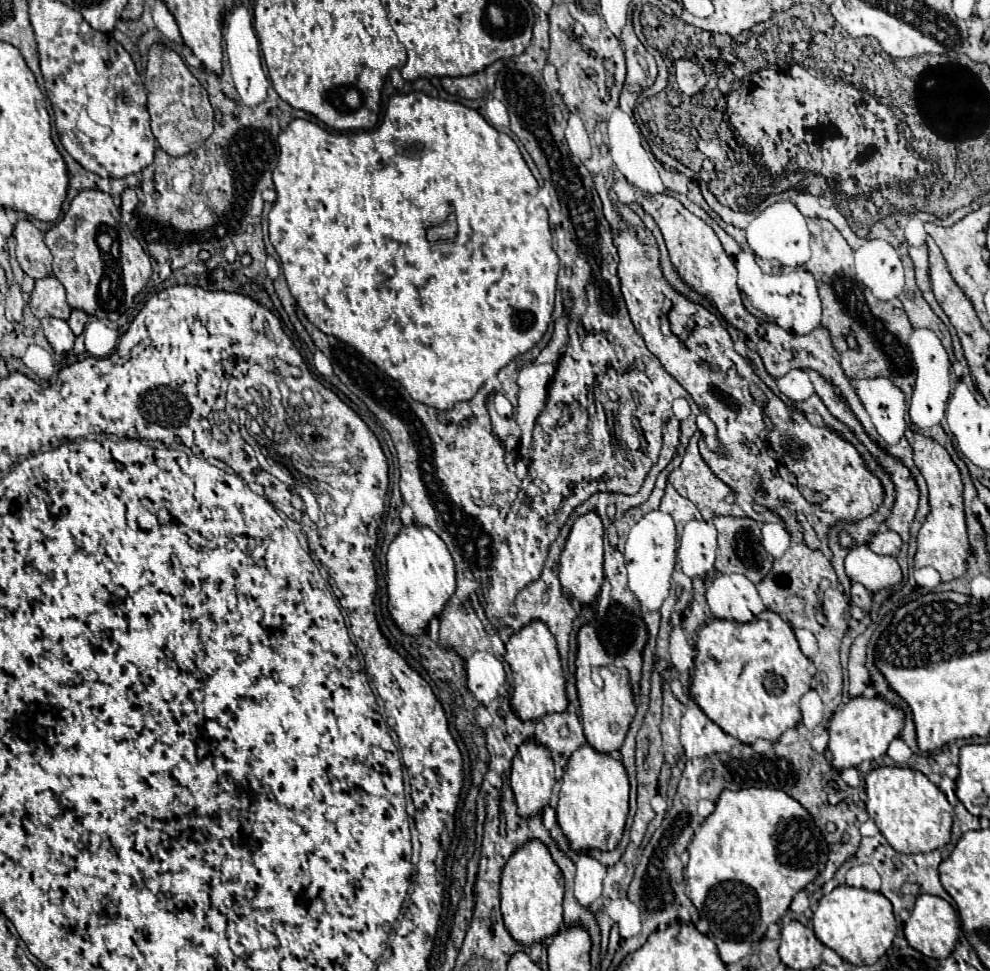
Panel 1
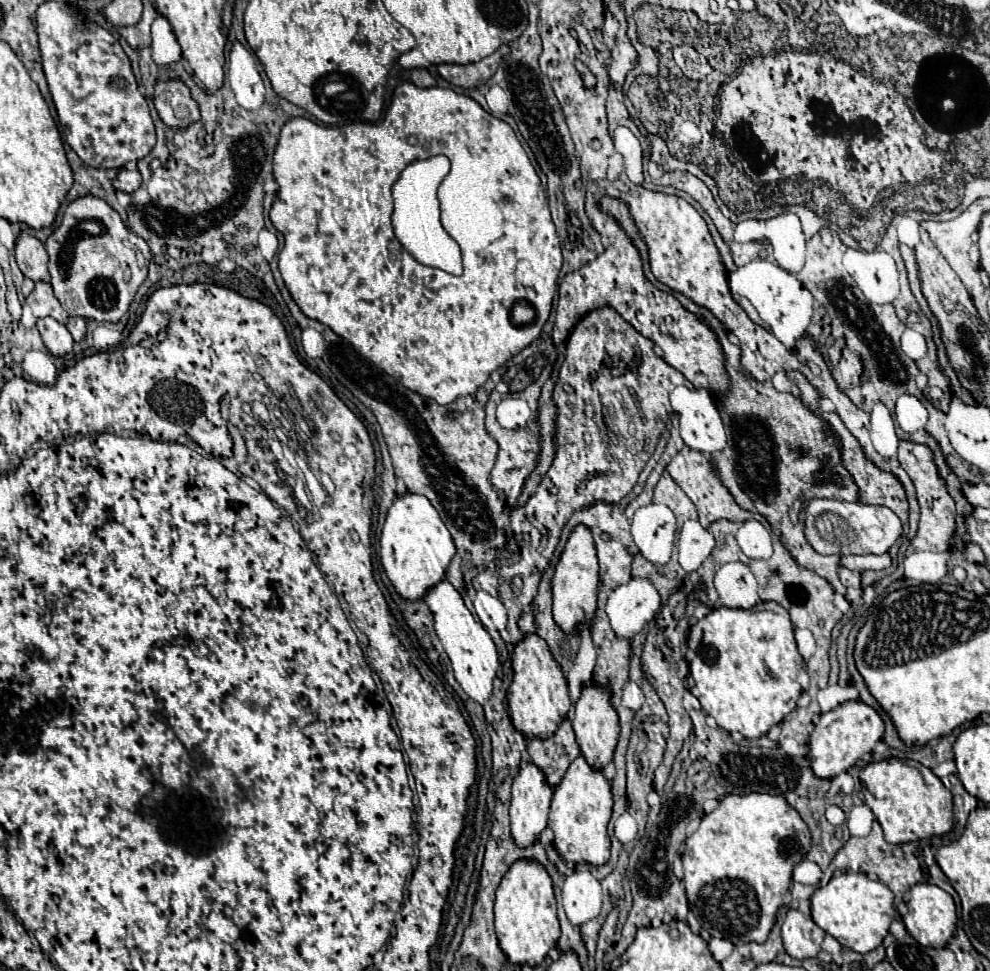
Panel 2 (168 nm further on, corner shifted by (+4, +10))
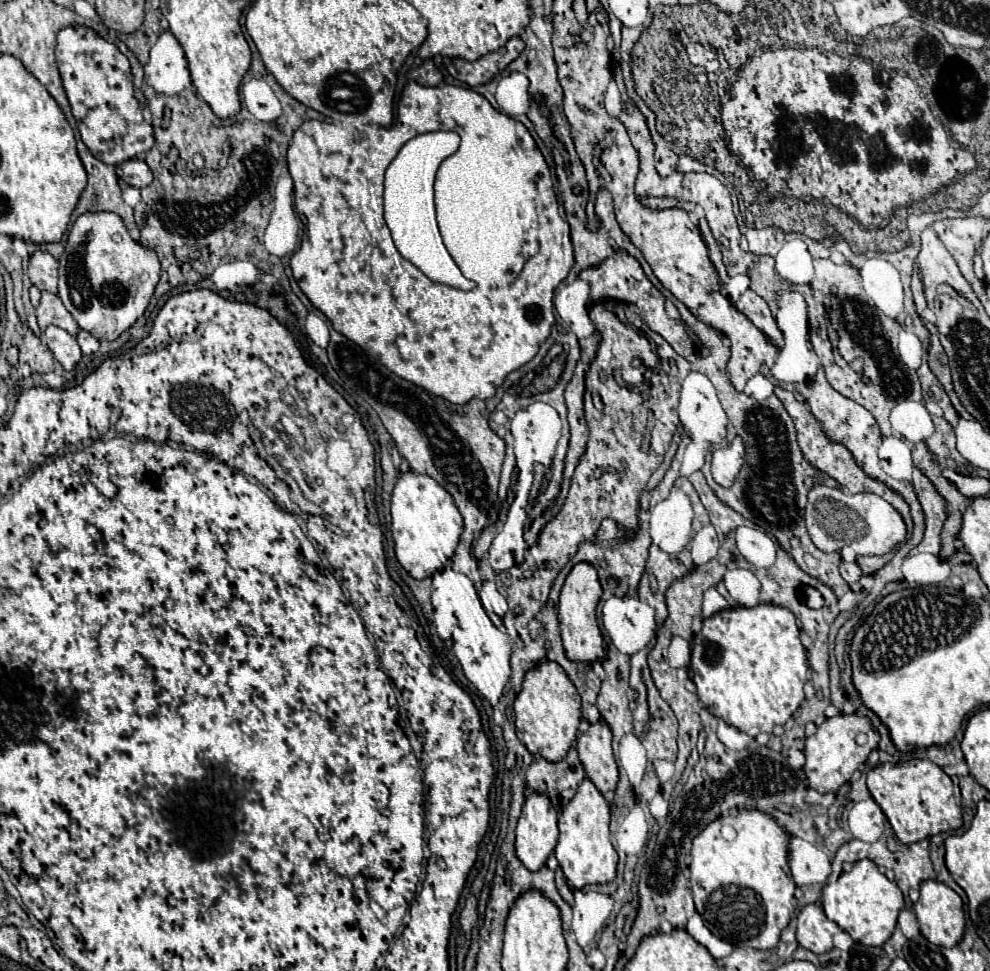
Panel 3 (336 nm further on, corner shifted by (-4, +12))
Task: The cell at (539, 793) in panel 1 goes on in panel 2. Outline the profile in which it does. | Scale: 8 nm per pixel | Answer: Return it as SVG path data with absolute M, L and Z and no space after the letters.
M527 763L513 781L513 797L511 797L511 835L517 847L533 845L543 829L547 827L549 803L553 791L549 783L545 783L545 775Z

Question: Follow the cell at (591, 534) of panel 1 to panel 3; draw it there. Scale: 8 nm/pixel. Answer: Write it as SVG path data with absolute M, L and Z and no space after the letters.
M587 561L573 565L559 597L559 625L561 625L563 647L565 647L567 657L573 661L595 661L595 659L603 661L605 659L605 641L603 641L601 629L597 625L597 617L595 617L595 609L601 599L601 593L603 589L601 589L595 565Z

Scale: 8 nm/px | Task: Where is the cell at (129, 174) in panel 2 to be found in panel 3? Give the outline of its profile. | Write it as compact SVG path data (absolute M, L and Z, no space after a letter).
M131 159L131 161L125 161L121 165L123 169L123 175L121 179L127 183L127 185L133 185L133 187L147 187L151 181L153 181L153 173L151 169L147 167L145 161L139 161L139 159Z

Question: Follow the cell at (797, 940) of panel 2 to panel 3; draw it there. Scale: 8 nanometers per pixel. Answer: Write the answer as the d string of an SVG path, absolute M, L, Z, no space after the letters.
M813 903L805 905L797 915L797 941L803 949L813 951L815 955L827 953L833 947L831 939L837 929L839 927L825 917L823 909Z

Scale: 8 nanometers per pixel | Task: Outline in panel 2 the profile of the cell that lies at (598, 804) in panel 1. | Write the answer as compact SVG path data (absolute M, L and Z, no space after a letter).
M579 755L569 765L565 779L557 785L549 813L549 827L555 833L555 849L563 861L573 865L605 865L609 861L611 841L607 837L607 825L611 819L611 807L611 783L601 771L593 771L593 767L589 767Z

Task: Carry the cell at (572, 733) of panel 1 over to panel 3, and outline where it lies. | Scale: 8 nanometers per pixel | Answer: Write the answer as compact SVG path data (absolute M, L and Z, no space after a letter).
M571 745L569 753L557 763L535 757L527 771L527 787L549 795L555 809L561 811L565 803L575 795L577 785L583 777L585 769L581 765L581 759L577 757L577 747Z

